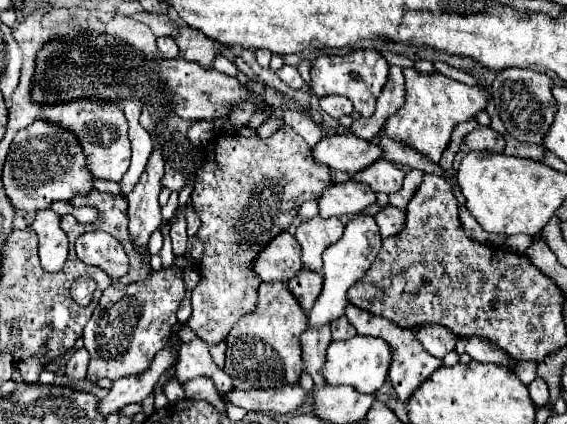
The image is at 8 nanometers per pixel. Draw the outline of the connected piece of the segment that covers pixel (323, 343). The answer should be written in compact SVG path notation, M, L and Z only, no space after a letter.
M325 324L325 328L307 328L301 336L299 336L301 348L303 348L303 364L305 364L305 372L311 374L311 378L315 380L315 388L317 386L325 386L325 380L321 378L321 366L325 362L325 352L327 346L331 342L331 330L329 324Z

